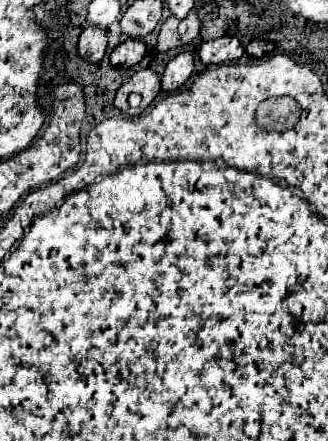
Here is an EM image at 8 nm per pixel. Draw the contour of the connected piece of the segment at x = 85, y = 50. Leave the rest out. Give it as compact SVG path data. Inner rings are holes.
M87 27L79 37L79 55L91 63L99 63L105 55L107 35L99 27Z

